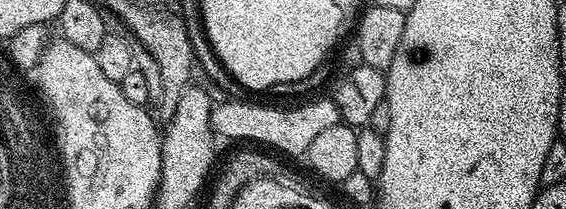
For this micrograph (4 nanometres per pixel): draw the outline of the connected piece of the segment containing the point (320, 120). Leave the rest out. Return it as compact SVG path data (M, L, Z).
M334 99L311 100L308 104L299 104L296 108L270 108L267 104L246 104L243 100L227 100L224 104L216 103L211 109L211 126L216 137L227 140L256 140L259 144L268 144L271 148L276 148L279 152L288 152L295 156L306 153L309 142L317 138L317 134L322 134L329 130L329 126L340 123L339 106Z

